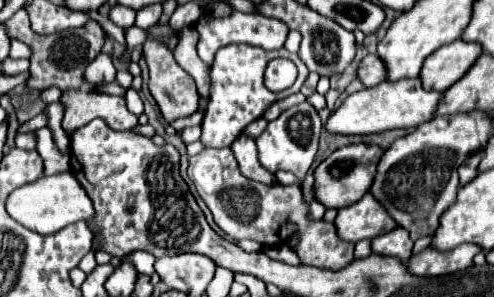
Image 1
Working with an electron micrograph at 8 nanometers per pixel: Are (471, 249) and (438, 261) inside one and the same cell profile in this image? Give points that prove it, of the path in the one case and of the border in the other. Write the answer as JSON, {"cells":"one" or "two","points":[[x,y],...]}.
{"cells":"one","points":[[455,257]]}

